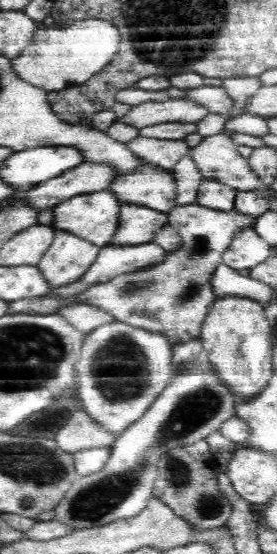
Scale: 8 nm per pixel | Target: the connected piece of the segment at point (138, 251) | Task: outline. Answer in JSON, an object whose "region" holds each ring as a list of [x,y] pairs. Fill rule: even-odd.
{"region":[[[155,241],[132,246],[103,245],[95,263],[91,265],[84,279],[63,289],[50,289],[47,296],[57,295],[57,298],[69,298],[81,294],[91,286],[100,285],[117,277],[117,275],[138,270],[159,263],[167,250],[157,245]]]}

